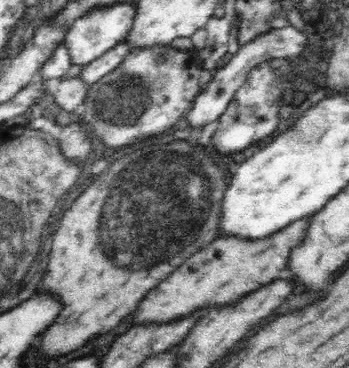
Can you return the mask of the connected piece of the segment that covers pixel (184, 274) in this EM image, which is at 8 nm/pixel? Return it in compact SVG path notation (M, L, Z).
M311 216L304 217L267 238L252 239L256 243L244 243L244 238L237 235L220 235L206 248L192 255L192 259L186 259L166 281L150 291L136 309L134 319L140 323L168 323L201 308L208 310L224 306L224 303L236 302L236 299L250 291L278 280L288 256L307 235L310 220Z

